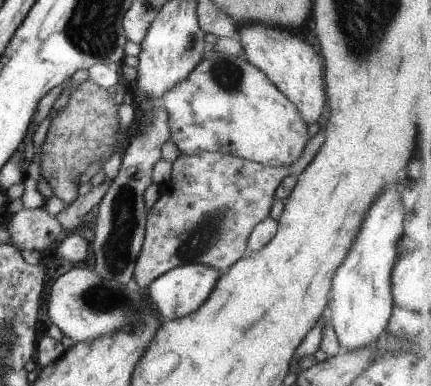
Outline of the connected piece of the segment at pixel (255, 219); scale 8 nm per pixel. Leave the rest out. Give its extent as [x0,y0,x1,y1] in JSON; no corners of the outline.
[132,126,324,290]

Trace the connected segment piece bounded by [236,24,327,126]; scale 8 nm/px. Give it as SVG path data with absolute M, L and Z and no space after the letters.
M249 24L241 30L237 26L236 39L244 50L243 58L257 67L297 107L307 126L323 122L327 104L321 60L297 30L291 32L279 27Z

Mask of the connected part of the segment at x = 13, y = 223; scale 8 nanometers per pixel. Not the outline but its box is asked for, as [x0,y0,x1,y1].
[5,207,62,252]

